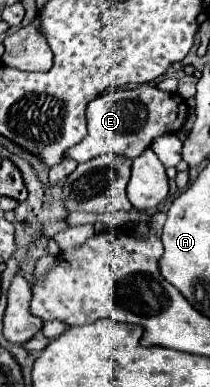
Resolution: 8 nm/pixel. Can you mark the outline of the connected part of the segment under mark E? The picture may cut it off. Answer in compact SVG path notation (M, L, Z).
M141 84L133 90L115 90L101 94L87 106L87 136L67 150L77 162L87 162L101 154L119 154L137 158L151 142L165 134L177 134L189 118L187 102L175 92L163 92L153 84Z

